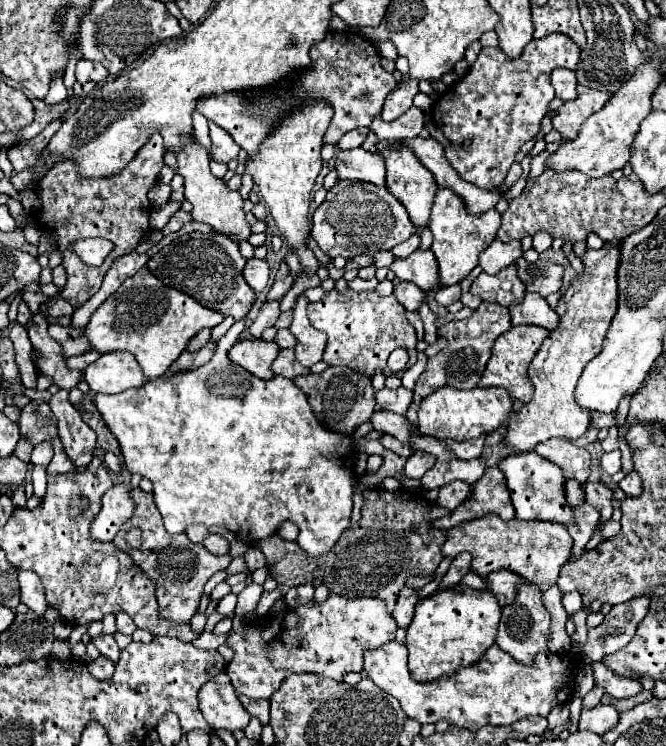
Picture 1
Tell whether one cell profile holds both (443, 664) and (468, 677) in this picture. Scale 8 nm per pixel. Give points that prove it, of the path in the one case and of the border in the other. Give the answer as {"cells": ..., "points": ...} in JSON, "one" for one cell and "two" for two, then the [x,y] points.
{"cells":"two","points":[[407,649],[407,665],[410,674],[414,680],[424,683],[451,677],[461,667],[473,666],[476,662],[480,661],[486,650],[493,646]]}

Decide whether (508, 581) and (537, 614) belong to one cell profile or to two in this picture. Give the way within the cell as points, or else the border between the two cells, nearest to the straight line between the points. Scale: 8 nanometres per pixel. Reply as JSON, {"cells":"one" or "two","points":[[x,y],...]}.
{"cells":"two","points":[[501,607],[509,606],[512,602],[514,602],[518,588],[523,583],[527,583]]}

